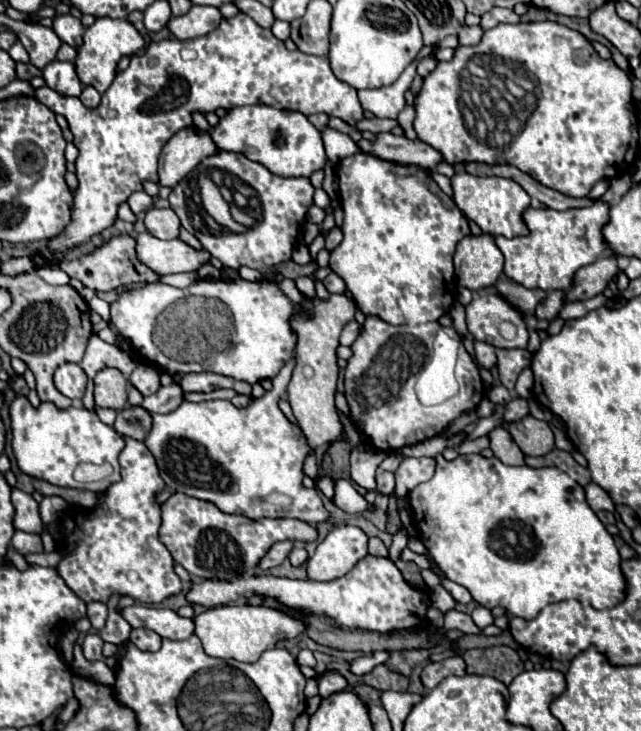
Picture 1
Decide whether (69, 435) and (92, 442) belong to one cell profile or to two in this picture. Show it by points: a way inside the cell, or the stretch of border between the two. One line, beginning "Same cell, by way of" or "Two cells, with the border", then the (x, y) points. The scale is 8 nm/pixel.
Same cell, by way of (80, 443)

